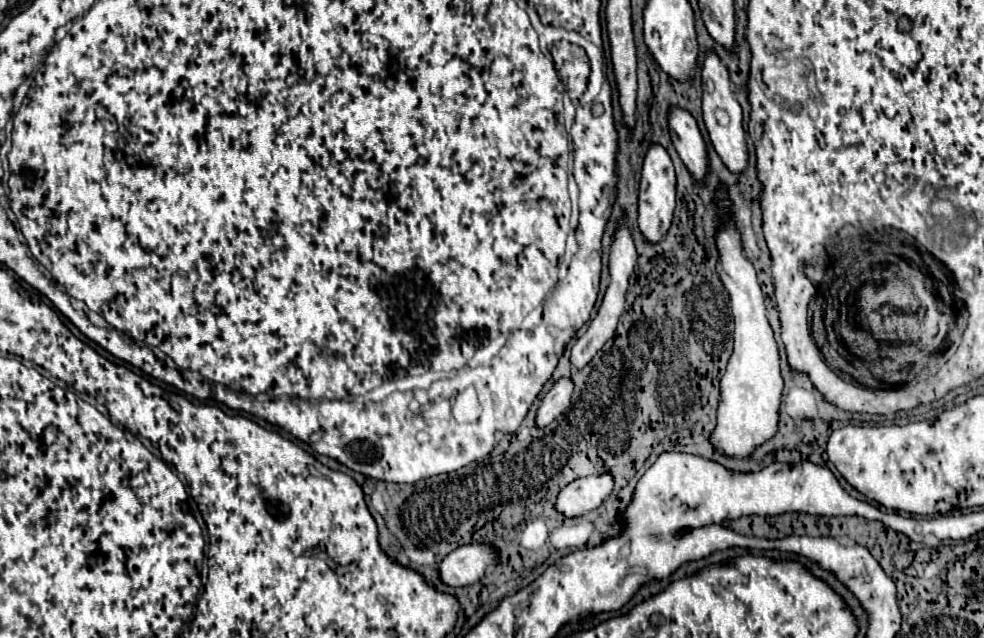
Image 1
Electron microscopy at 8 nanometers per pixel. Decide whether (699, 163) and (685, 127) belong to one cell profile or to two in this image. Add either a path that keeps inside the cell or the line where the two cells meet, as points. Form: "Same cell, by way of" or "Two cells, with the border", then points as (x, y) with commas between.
Same cell, by way of (689, 145)

